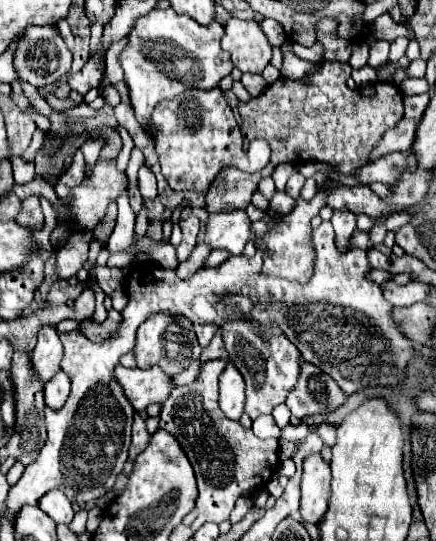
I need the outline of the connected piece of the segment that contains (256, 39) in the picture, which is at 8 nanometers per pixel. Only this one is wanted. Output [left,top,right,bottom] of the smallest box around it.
[222,17,272,73]

